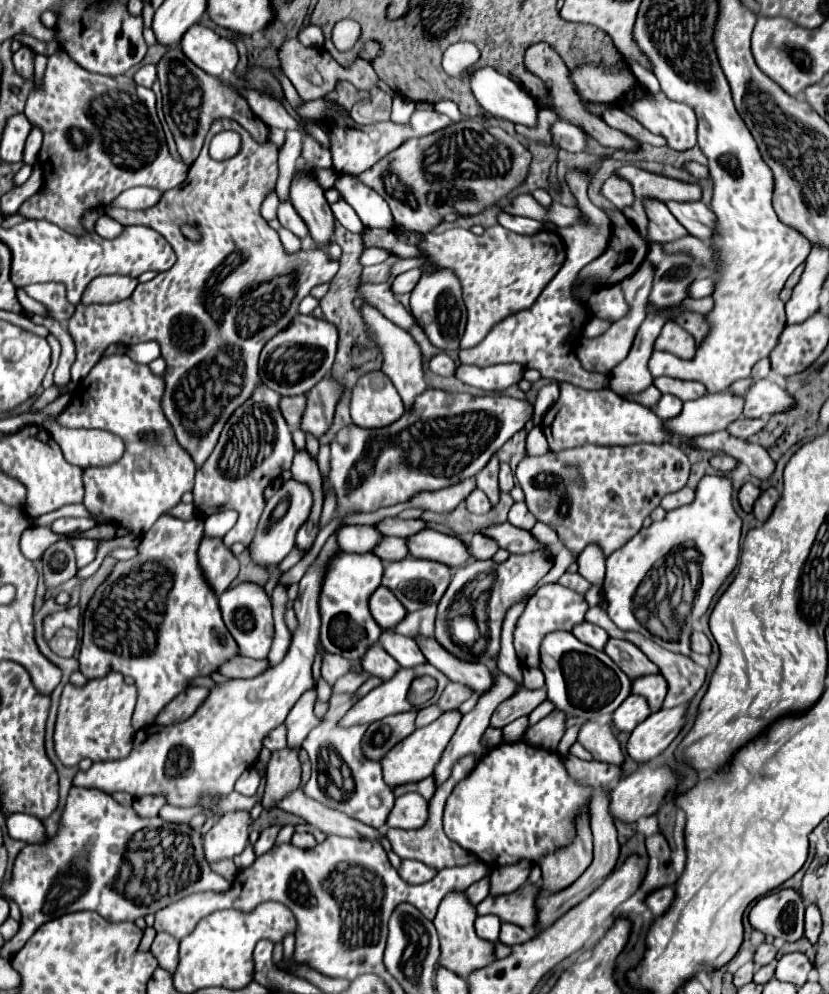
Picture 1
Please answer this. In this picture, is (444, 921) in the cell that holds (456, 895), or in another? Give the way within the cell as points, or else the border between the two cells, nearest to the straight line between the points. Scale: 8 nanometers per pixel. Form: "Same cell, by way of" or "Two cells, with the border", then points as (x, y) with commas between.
Same cell, by way of (448, 910)

